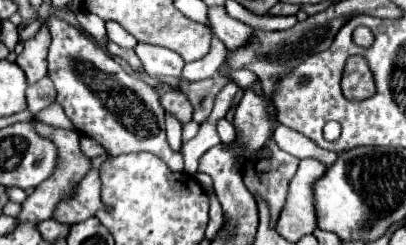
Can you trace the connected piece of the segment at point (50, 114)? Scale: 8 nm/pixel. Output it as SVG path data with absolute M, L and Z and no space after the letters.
M54 102L54 104L50 104L48 108L44 108L36 118L38 118L38 120L42 120L42 122L46 122L46 124L58 126L58 128L74 128L74 126L72 126L72 122L64 116L62 106L58 106L56 102Z

